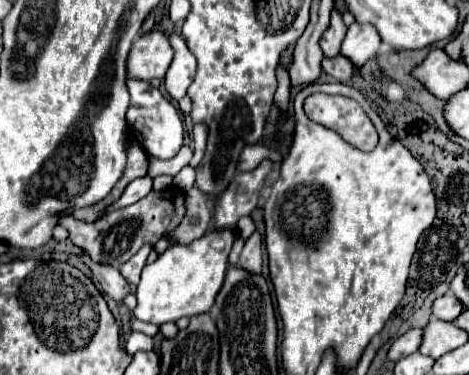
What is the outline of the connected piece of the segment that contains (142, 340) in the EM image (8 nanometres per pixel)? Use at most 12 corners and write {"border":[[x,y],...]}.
{"border":[[140,332],[126,340],[126,352],[152,350],[154,340]]}

